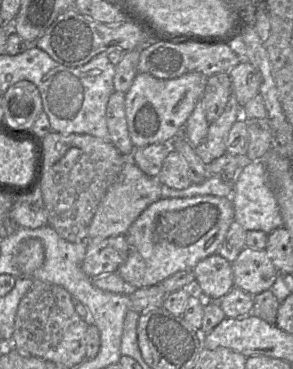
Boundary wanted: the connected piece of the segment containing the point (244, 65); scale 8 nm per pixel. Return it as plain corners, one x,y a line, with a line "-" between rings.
242,60
231,68
228,73
231,79
231,93
234,92
240,107
243,108
259,93
258,73
247,60

